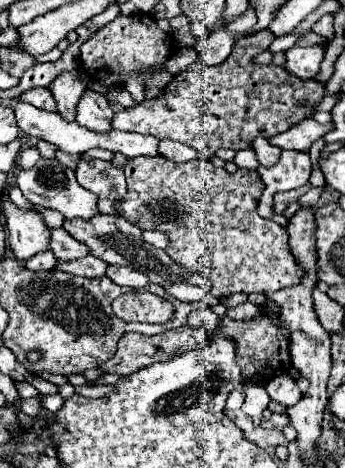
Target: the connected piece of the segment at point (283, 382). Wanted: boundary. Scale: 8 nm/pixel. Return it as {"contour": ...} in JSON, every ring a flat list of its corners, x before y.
{"contour":[[287,373,285,375,271,377,267,381,267,387,265,389,267,389,267,393,269,393,269,397,273,401,277,401,277,403,281,403,285,407,295,405,303,397,301,391,299,391,299,387,297,387,297,383]]}

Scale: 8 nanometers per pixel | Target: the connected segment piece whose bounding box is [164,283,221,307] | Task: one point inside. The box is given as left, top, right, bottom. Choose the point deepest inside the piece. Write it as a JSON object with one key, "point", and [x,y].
{"point":[186,292]}

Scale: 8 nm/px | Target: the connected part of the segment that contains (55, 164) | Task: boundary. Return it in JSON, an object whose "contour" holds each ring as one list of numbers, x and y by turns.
{"contour":[[39,159,37,165,29,171,21,171,17,175,17,187,23,191,25,199,29,199,33,205,55,209,65,215,65,219,83,219,89,221,99,213,97,209,97,197,95,193,83,189,75,181,75,173,67,167,63,167,57,159]]}

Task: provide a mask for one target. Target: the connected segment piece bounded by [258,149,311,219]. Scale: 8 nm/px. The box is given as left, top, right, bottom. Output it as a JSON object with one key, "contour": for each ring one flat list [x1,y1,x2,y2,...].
{"contour":[[283,149,279,163,275,163,271,169,259,169,259,173,265,183,265,193,260,197,258,213,263,218,271,219,275,214,271,203,273,193,291,191,309,181,311,177,309,153]]}

